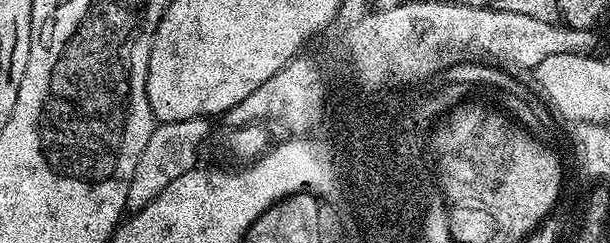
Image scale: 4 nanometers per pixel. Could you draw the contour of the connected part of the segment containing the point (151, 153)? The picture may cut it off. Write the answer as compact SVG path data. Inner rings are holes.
M204 116L199 118L187 118L183 122L167 122L166 124L158 123L153 129L150 141L147 142L146 149L143 150L142 157L139 158L139 166L135 166L135 178L131 178L131 186L127 186L126 209L130 213L137 212L143 206L152 204L153 199L159 196L175 178L183 178L183 174L192 172L198 167L197 151L205 144L205 139L209 136L210 121Z

